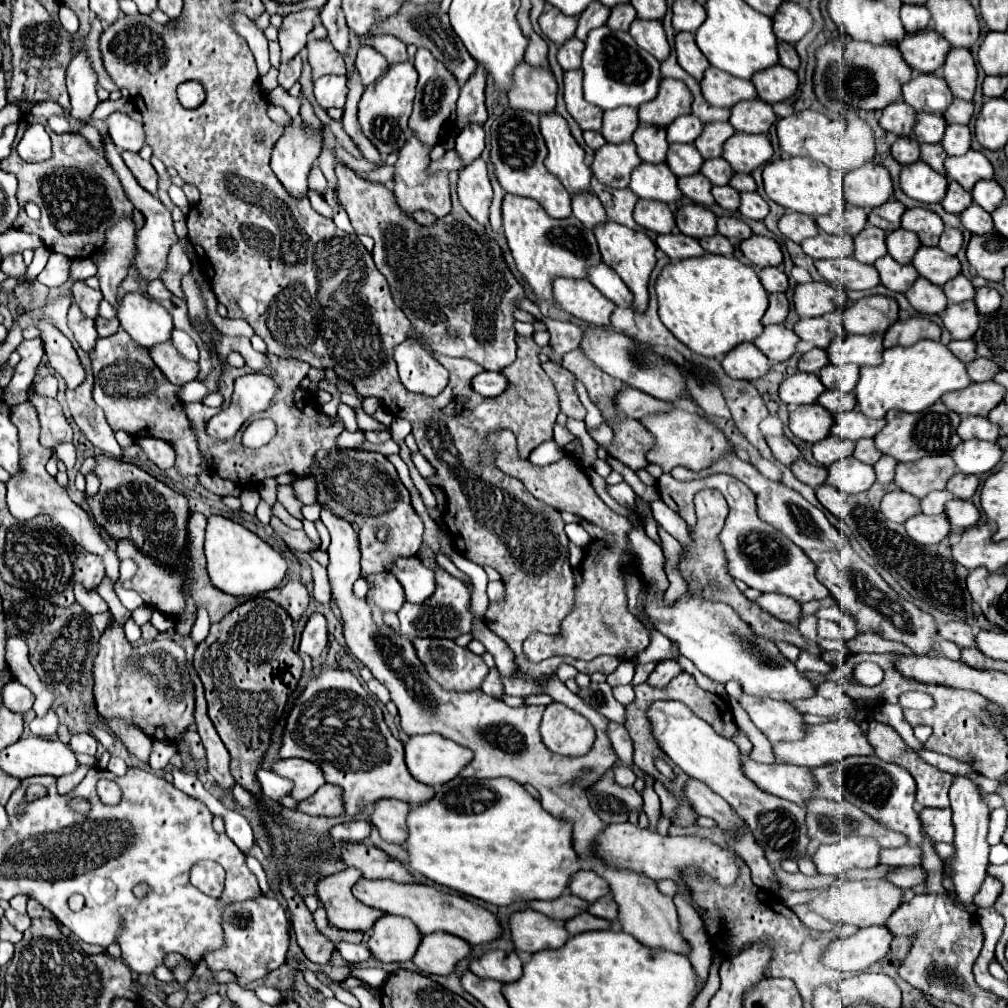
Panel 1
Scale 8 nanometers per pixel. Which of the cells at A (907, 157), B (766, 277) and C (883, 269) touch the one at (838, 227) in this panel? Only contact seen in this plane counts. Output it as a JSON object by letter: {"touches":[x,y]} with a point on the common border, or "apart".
{"A":"apart","B":"apart","C":"apart"}

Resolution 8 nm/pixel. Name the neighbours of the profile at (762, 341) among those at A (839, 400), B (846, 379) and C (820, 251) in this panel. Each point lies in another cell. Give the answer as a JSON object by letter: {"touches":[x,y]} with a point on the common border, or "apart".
{"A":"apart","B":"apart","C":"apart"}

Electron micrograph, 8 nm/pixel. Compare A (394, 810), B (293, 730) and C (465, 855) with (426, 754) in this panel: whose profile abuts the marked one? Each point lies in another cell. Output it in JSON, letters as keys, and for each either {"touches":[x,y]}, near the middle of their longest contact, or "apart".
{"A":"apart","B":{"touches":[410,773]},"C":{"touches":[447,782]}}

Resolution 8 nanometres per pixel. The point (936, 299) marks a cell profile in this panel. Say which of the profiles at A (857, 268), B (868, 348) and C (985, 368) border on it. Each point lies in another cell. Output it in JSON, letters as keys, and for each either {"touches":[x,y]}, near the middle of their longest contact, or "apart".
{"A":"apart","B":"apart","C":"apart"}

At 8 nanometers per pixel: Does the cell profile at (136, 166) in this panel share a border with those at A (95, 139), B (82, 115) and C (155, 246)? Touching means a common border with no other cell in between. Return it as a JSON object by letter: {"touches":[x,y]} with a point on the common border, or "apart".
{"A":"apart","B":"apart","C":{"touches":[135,177]}}

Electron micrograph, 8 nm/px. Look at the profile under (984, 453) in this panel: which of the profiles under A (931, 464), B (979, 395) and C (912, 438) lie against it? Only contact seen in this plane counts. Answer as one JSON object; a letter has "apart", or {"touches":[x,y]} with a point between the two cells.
{"A":{"touches":[954,462]},"B":"apart","C":{"touches":[956,447]}}

